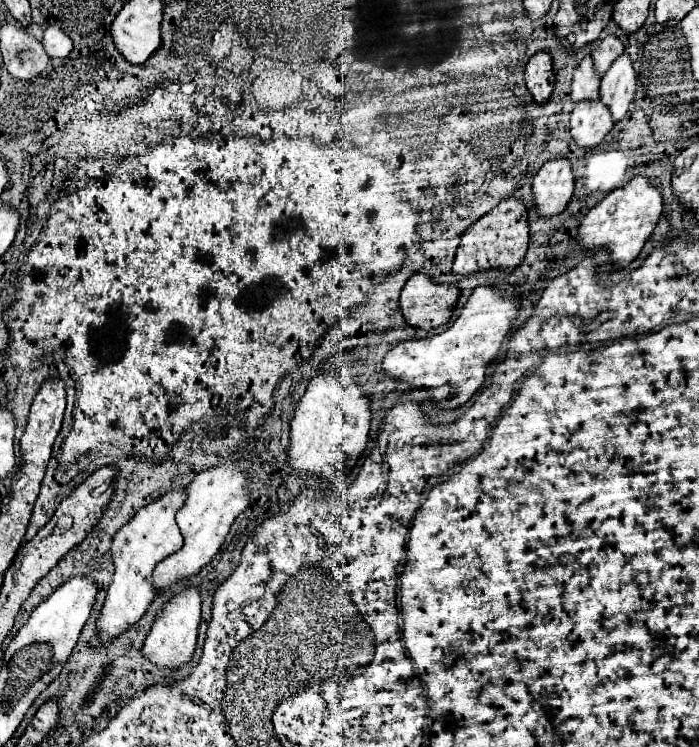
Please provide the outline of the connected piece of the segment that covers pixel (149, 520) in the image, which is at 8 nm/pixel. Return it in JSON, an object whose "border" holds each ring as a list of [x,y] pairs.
{"border":[[[185,487],[171,489],[165,495],[161,495],[157,501],[153,501],[151,505],[139,509],[135,513],[135,517],[127,525],[123,525],[121,531],[115,533],[113,545],[111,545],[115,575],[107,589],[101,617],[97,621],[101,643],[111,641],[119,633],[127,631],[133,623],[137,623],[139,617],[143,617],[143,613],[147,611],[149,603],[155,599],[155,595],[157,595],[157,587],[153,583],[155,565],[159,561],[163,561],[167,555],[171,555],[183,547],[183,535],[179,533],[175,515],[185,505],[185,501],[187,501]]]}

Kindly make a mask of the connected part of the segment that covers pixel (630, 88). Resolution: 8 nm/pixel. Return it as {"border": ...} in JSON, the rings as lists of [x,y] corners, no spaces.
{"border":[[[623,53],[613,61],[609,71],[601,79],[601,101],[611,109],[615,121],[623,119],[637,93],[637,73],[629,53]]]}

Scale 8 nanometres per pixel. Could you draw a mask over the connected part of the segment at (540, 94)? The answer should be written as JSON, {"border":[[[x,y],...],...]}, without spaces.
{"border":[[[541,51],[533,55],[525,67],[525,83],[535,97],[537,103],[543,103],[549,99],[553,85],[555,85],[555,75],[553,75],[553,57],[549,51]]]}

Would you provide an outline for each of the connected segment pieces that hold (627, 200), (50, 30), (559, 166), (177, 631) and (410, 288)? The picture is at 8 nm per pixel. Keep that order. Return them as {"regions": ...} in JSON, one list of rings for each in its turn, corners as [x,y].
{"regions":[[[[637,175],[625,187],[611,191],[599,205],[595,205],[579,227],[579,243],[587,249],[607,247],[611,251],[611,261],[619,267],[627,267],[643,249],[645,241],[653,233],[659,217],[663,213],[661,189],[651,185],[647,177]]],[[[49,25],[43,33],[43,47],[49,53],[49,57],[67,57],[73,49],[71,37],[59,27],[59,25]]],[[[553,157],[543,163],[533,179],[533,203],[539,215],[561,213],[573,195],[573,169],[567,157]]],[[[185,587],[177,595],[173,595],[163,609],[157,613],[155,623],[145,639],[143,653],[159,667],[165,669],[177,669],[185,665],[195,651],[195,641],[197,641],[197,629],[201,623],[201,591],[199,587]]],[[[413,273],[401,291],[401,311],[409,325],[425,331],[445,325],[461,291],[457,285],[443,285],[431,281],[429,275]]]]}

